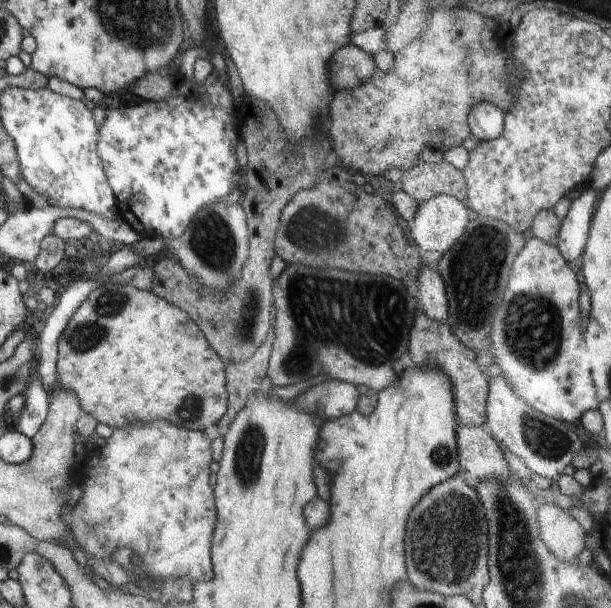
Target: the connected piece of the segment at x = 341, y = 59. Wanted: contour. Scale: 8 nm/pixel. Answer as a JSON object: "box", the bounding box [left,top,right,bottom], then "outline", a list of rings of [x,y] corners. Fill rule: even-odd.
{"box":[329,43,376,89],"outline":[[[352,43],[339,48],[329,62],[329,83],[337,89],[356,88],[373,77],[376,65],[373,56]]]}

